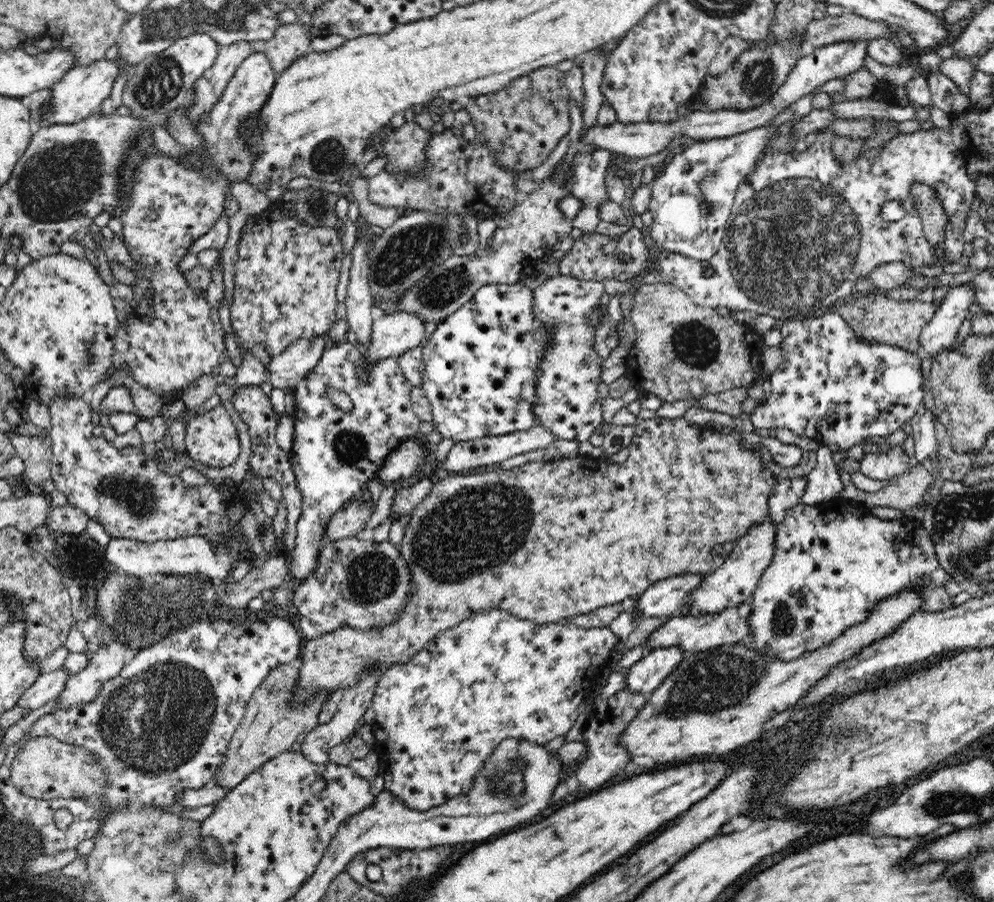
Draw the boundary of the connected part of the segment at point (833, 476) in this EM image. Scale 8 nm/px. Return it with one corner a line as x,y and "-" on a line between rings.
821,442
817,451
816,467
807,476
806,488
800,502
814,506
837,497
842,490
841,475
835,470
832,446

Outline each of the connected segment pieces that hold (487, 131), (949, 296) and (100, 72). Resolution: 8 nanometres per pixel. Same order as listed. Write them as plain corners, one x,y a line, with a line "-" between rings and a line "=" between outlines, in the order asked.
553,66
522,75
492,94
463,102
474,122
475,136
495,150
496,162
502,168
525,172
540,166
558,141
570,132
570,99
565,72
=
972,282
962,286
952,284
934,312
932,321
920,334
921,353
932,358
950,346
974,304
976,305
976,293
=
94,62
92,66
78,66
68,70
60,82
52,86
52,93
48,99
38,107
39,121
42,126
63,125
80,122
88,118
94,110
100,107
103,100
110,96
116,76
120,74
119,62

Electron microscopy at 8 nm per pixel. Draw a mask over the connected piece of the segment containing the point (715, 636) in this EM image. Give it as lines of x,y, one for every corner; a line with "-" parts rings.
749,602
733,606
719,613
710,613
704,616
672,615
666,622
660,624
644,642
638,644
642,650
678,647
682,652
698,652
716,648
716,646
730,645
740,642
748,634

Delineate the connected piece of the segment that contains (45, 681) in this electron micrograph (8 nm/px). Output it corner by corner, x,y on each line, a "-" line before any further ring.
62,667
41,674
30,688
24,690
24,694
20,696
14,707
20,707
22,711
26,711
26,714
28,714
40,708
40,706
44,706
46,702
55,700
58,694
64,690
64,684
66,684
68,676
68,671

